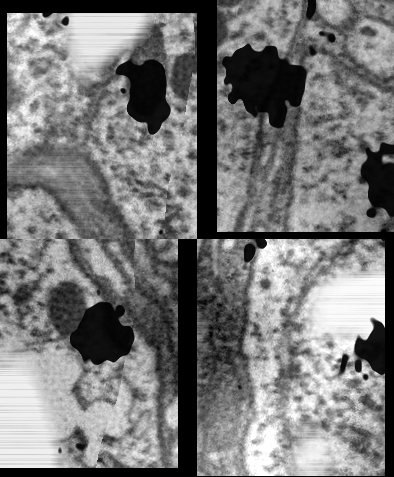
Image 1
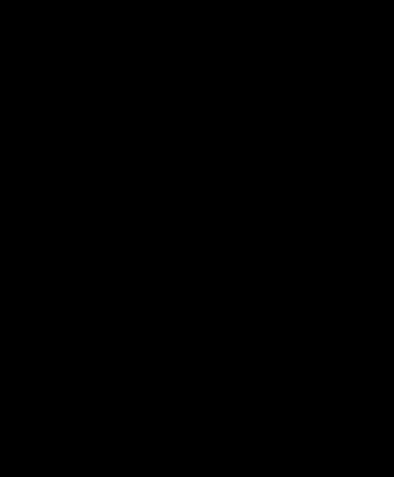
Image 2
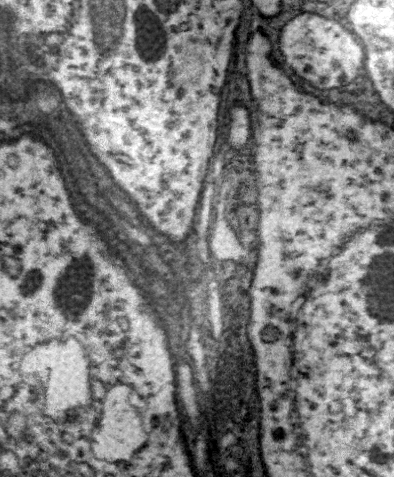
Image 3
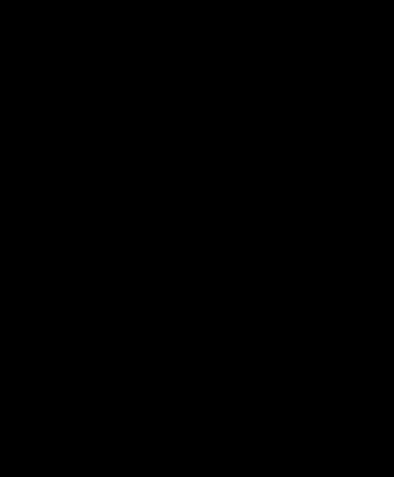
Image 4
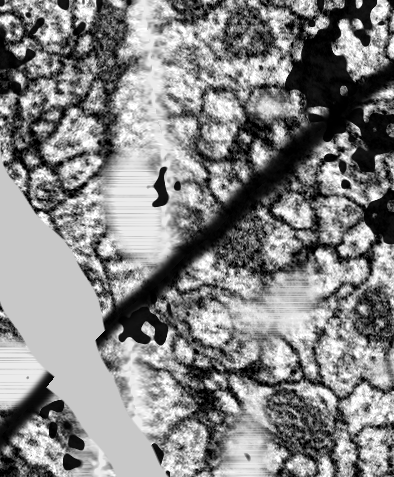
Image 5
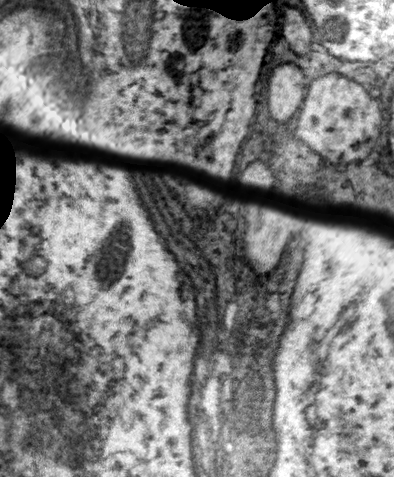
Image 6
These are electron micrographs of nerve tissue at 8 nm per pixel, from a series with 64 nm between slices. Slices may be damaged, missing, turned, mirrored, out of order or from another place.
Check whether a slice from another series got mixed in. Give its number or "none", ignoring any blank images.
5

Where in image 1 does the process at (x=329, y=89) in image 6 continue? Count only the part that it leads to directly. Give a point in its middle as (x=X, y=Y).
(x=377, y=46)

